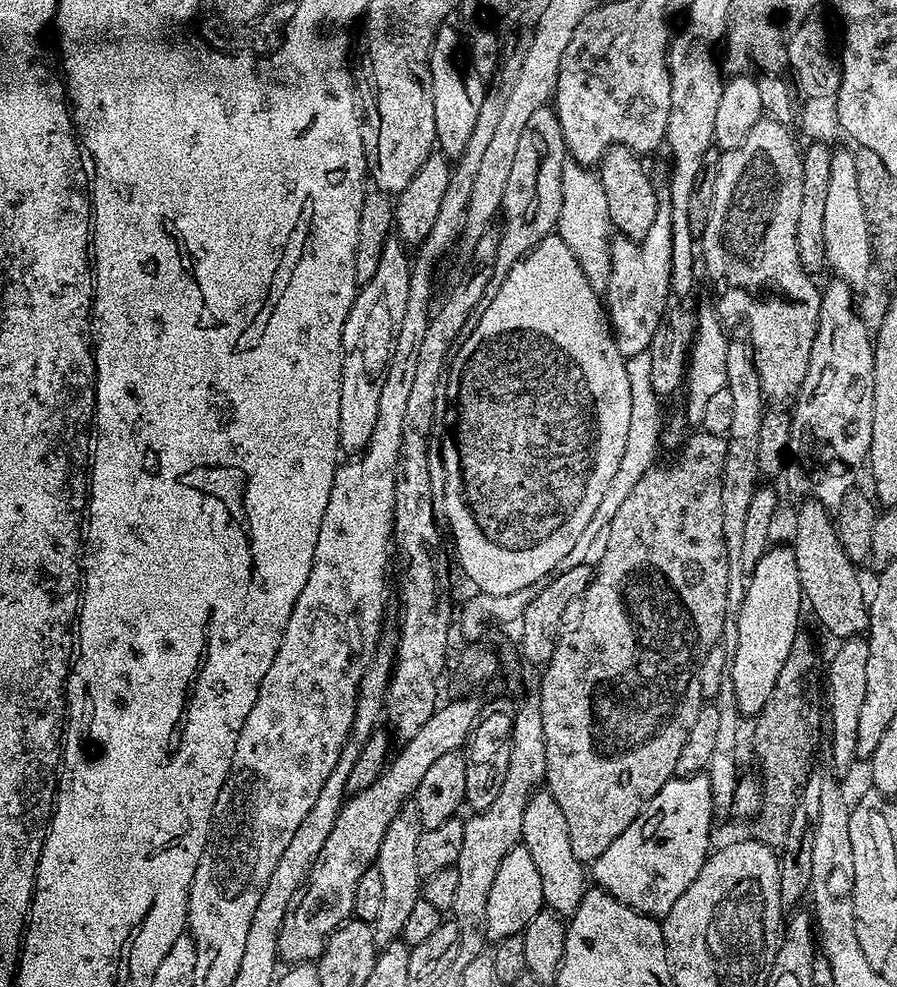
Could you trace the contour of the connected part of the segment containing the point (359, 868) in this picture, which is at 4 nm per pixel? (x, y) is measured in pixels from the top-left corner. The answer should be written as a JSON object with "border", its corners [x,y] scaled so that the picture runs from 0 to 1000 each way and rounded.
{"border":[[[530,704],[518,705],[522,705],[518,709],[492,712],[479,723],[479,727],[475,727],[466,744],[445,755],[446,763],[444,758],[434,769],[427,784],[412,796],[408,796],[408,800],[394,802],[385,810],[372,833],[372,841],[368,841],[363,857],[359,857],[357,868],[348,876],[341,899],[310,946],[308,964],[313,974],[321,973],[317,975],[326,977],[356,974],[366,951],[392,928],[399,894],[404,886],[408,886],[408,881],[418,876],[426,849],[430,849],[430,841],[435,833],[439,833],[439,825],[444,825],[446,818],[463,807],[466,792],[470,792],[470,787],[492,764],[514,761],[521,755],[535,727],[537,713],[526,706]]]}

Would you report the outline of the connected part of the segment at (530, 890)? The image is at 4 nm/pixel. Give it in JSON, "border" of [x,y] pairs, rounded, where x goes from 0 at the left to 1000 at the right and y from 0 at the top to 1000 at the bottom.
{"border":[[[583,853],[574,855],[560,869],[555,877],[555,886],[551,886],[551,895],[546,898],[546,906],[542,909],[542,946],[544,952],[552,954],[570,948],[579,948],[586,938],[601,924],[608,923],[609,917],[604,906],[604,890],[600,887],[600,877],[595,877],[595,869],[591,861],[586,861]]]}

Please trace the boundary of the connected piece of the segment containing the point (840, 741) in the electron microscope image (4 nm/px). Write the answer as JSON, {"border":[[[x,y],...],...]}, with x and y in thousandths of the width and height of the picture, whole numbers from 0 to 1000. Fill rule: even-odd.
{"border":[[[946,645],[933,653],[934,659],[921,675],[919,683],[921,717],[925,719],[925,748],[928,770],[936,784],[944,782],[955,769],[955,748],[958,723],[961,720],[962,708],[965,707],[967,668],[969,655],[967,647]]]}

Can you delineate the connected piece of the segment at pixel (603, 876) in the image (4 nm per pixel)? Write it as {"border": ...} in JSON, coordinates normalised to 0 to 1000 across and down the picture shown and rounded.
{"border":[[[788,785],[754,786],[745,790],[742,796],[738,796],[738,800],[725,809],[711,829],[707,829],[707,833],[702,833],[702,837],[698,837],[698,841],[693,841],[693,845],[689,845],[689,849],[685,849],[676,861],[671,861],[669,868],[660,872],[659,891],[661,888],[664,891],[661,893],[668,899],[717,928],[738,930],[747,918],[751,918],[760,906],[765,906],[769,894],[778,890],[778,881],[783,881],[785,872],[792,866],[789,854],[794,851],[794,825],[793,792]]]}

